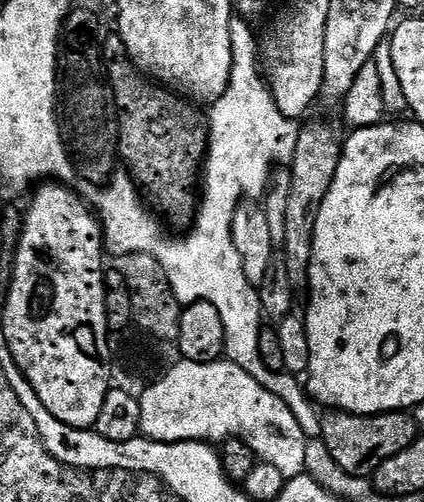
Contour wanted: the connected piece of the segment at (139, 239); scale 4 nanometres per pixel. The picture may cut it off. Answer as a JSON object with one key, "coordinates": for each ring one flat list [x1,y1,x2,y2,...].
{"coordinates":[[241,16,231,17,230,31,232,32,234,55,232,56,230,83,224,96,220,96,220,100,213,102,208,110,210,145,204,159,204,177,200,182,200,205,196,215,196,225,189,231,191,234,187,238,169,238,166,235,167,227,152,213,151,207,147,205,138,187,135,186,134,179,126,172,111,173,108,181,99,189,103,190,92,198,92,206,102,224,102,240,105,249,109,253,111,250,115,254,115,259,118,260,129,254,151,254,160,264,160,268,164,268,164,272,168,276,168,284,172,284,172,292,183,307,190,306,194,302,216,304,216,308,224,320,225,357,240,368,244,368,244,372,248,372,248,376,252,376,260,385,268,388,268,392,272,392,272,396,281,400,290,409,292,416,296,416,296,424,300,424,307,439,321,438,322,414,314,399,310,397,307,387,303,383,301,386,298,383,301,381,295,375,270,370,264,364,264,360,260,360,258,341,264,325,262,305,258,299,255,283,248,282,244,276,244,268,240,264,240,252,236,248,236,244,232,244,232,216,236,212,236,208,245,198,258,200,265,195,270,185,270,175,276,166,274,161,278,161,278,164,289,164,293,160,300,129,299,123,295,119,284,116,284,112,280,112,280,108,276,108,276,100,270,94,270,88,266,85,263,71,260,69,258,55,260,42,256,34,254,38,250,26,251,23]]}

